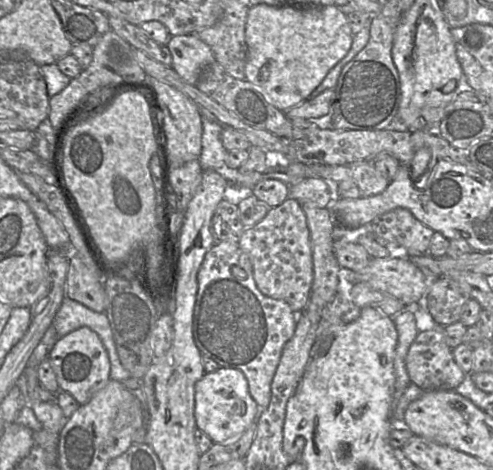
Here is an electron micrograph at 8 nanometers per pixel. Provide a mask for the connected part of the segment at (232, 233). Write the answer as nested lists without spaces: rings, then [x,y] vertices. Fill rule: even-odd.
[[[222,200],[213,215],[211,221],[211,230],[215,242],[237,242],[246,230],[242,224],[238,204]]]

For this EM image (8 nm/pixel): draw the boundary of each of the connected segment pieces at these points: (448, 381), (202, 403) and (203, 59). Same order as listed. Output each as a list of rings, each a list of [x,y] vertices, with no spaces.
[[[434,328],[417,334],[406,355],[406,369],[410,382],[424,392],[455,390],[466,375],[455,362],[452,348],[447,345],[442,328]]]
[[[219,368],[212,373],[206,373],[195,385],[196,425],[214,444],[236,438],[256,423],[260,412],[261,408],[252,398],[248,381],[240,370]]]
[[[194,34],[171,36],[166,46],[172,56],[170,66],[188,84],[196,85],[201,73],[215,61],[211,48]]]

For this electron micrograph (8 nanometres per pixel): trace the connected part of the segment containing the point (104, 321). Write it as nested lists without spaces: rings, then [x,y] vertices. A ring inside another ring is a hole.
[[[66,298],[55,314],[51,325],[55,327],[58,338],[81,327],[90,328],[97,333],[108,352],[111,363],[110,378],[122,382],[132,377],[119,360],[112,330],[105,313],[93,311],[79,302]]]

